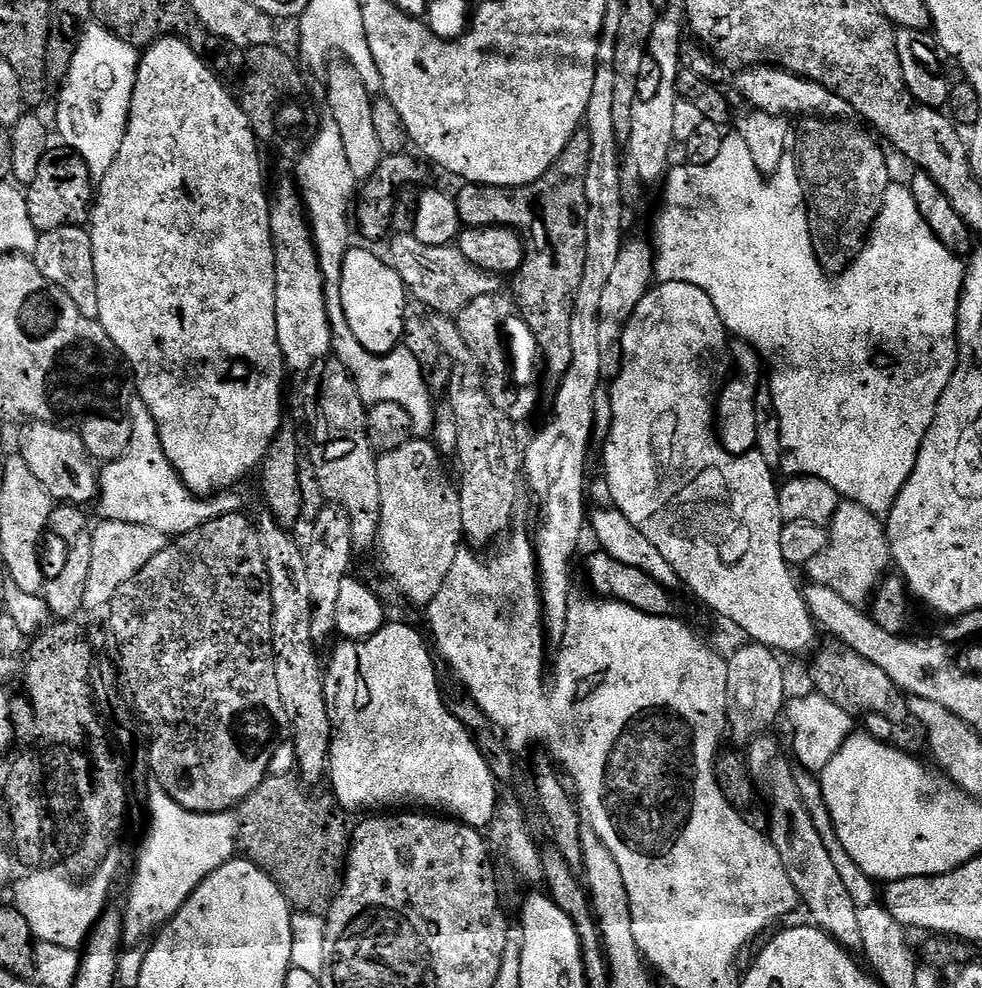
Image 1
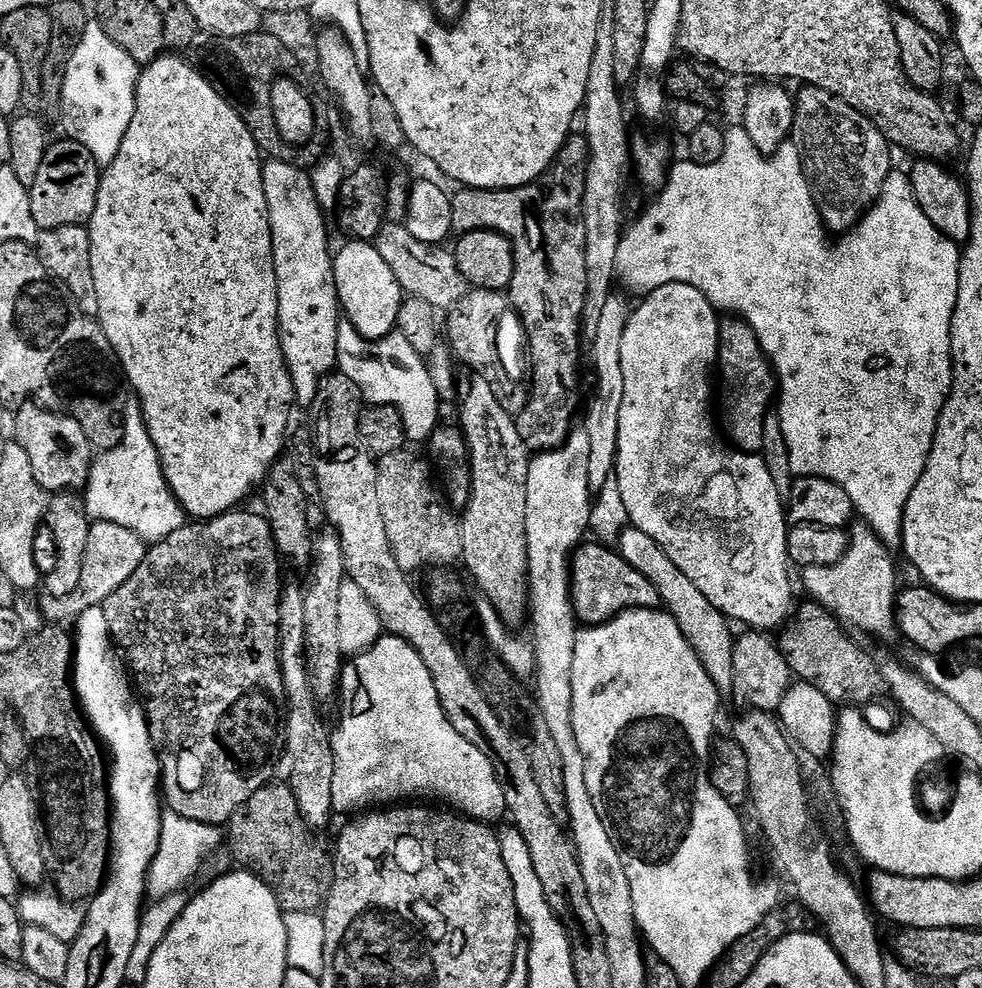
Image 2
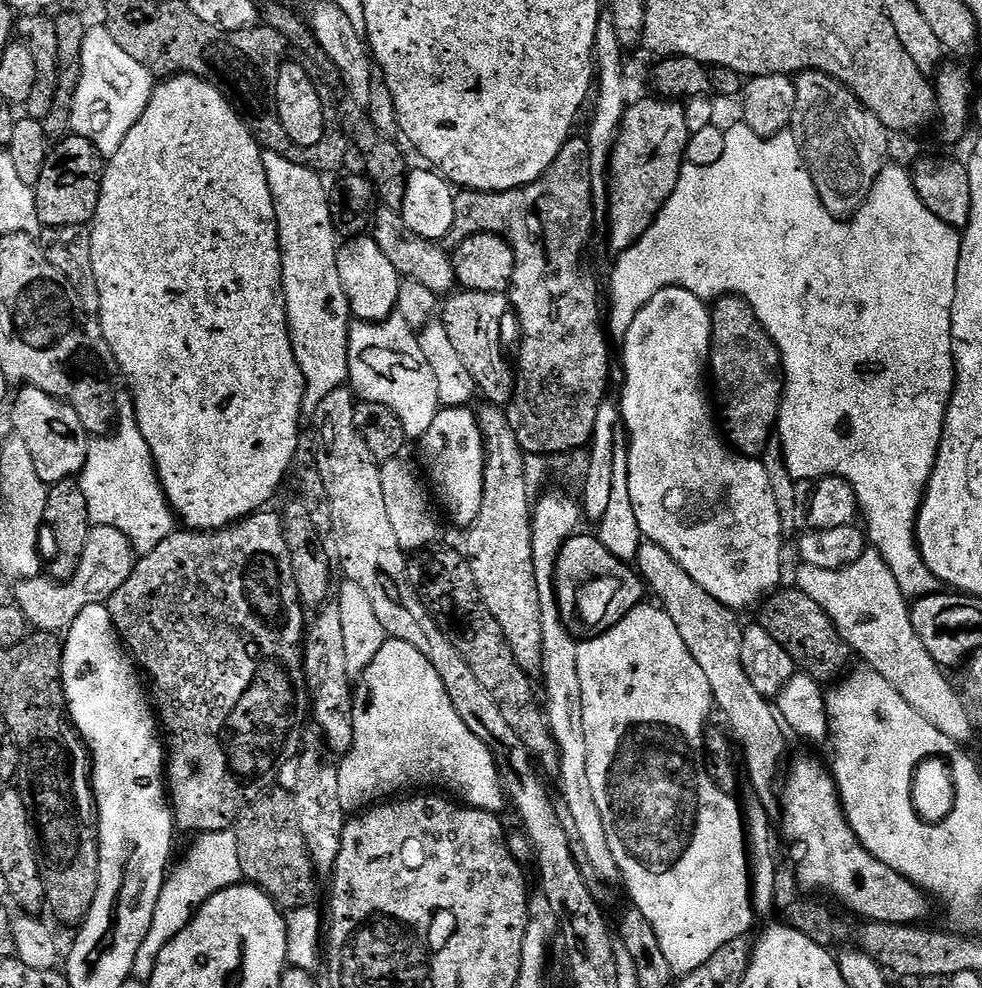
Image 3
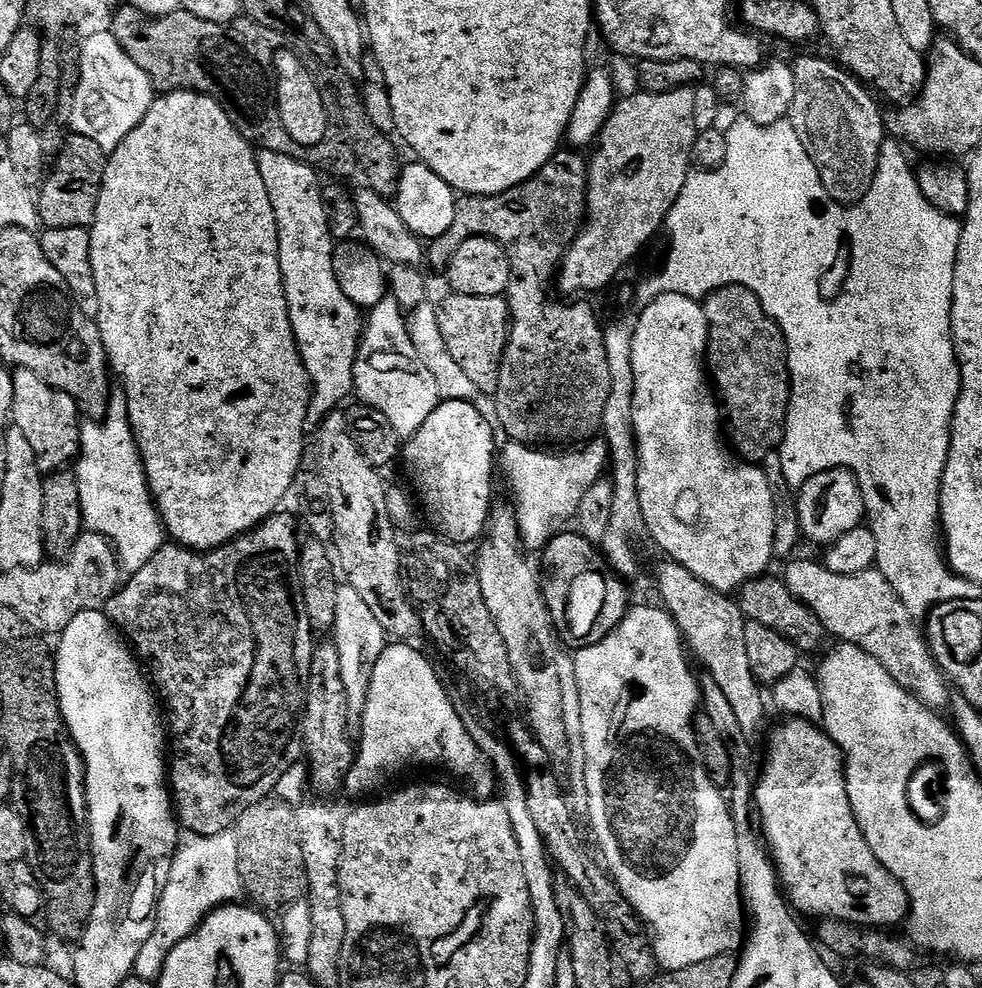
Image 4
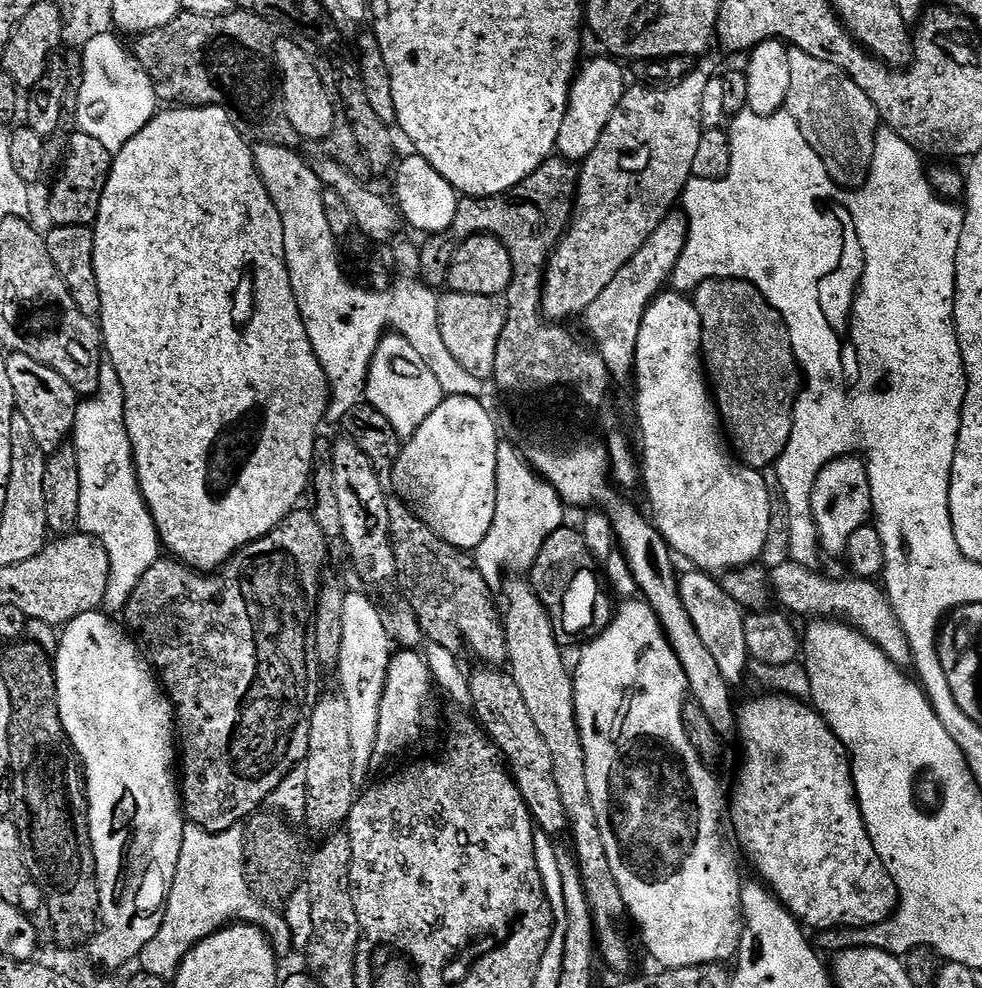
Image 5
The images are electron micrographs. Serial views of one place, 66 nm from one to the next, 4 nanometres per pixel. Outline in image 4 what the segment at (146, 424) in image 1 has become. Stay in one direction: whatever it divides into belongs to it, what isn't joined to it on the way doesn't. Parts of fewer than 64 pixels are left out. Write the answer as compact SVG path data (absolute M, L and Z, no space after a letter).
M123 391L111 393L108 402L108 413L99 422L88 422L80 429L80 455L74 464L74 471L78 480L78 489L81 495L83 527L90 532L97 532L106 537L115 547L116 556L120 559L121 569L131 574L142 570L154 554L166 542L164 522L156 511L156 501L152 499L152 491L148 489L148 479L144 473L144 460L140 456L140 448L132 433L128 421L128 400Z

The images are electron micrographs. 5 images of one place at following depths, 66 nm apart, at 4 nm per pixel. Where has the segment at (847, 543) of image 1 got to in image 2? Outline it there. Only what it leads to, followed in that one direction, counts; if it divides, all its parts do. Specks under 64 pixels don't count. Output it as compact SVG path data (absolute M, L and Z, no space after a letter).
M857 523L856 529L851 529L848 538L846 554L837 564L815 564L813 568L803 569L804 588L811 599L828 609L841 624L849 629L857 628L860 632L869 632L872 636L881 636L888 640L897 635L896 627L896 568L892 565L893 553L876 537L876 532L867 524Z

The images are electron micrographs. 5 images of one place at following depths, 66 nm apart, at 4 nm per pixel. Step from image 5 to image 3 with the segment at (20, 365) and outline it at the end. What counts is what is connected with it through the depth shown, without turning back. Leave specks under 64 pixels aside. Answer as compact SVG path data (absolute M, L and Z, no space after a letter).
M27 386L21 387L20 392L11 401L12 428L18 438L26 442L30 455L34 457L34 467L38 469L38 478L49 486L64 479L75 480L86 466L86 454L90 437L82 426L82 418L74 414L74 410L66 402L46 394L46 390L38 390Z

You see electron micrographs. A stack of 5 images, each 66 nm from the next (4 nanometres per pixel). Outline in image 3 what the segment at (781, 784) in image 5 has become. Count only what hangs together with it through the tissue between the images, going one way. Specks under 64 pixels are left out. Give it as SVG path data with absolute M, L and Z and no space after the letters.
M800 756L796 761L789 763L786 775L782 780L782 795L778 804L784 807L784 836L790 843L796 844L792 848L792 860L796 863L796 880L804 888L809 888L809 893L829 892L834 899L840 900L853 912L860 916L861 921L890 922L891 924L915 924L928 912L929 897L924 889L910 882L898 870L890 870L886 862L878 862L870 850L858 842L850 822L846 818L844 808L840 805L840 791L836 789L836 780L832 777L832 769L827 763L815 760L812 756Z

